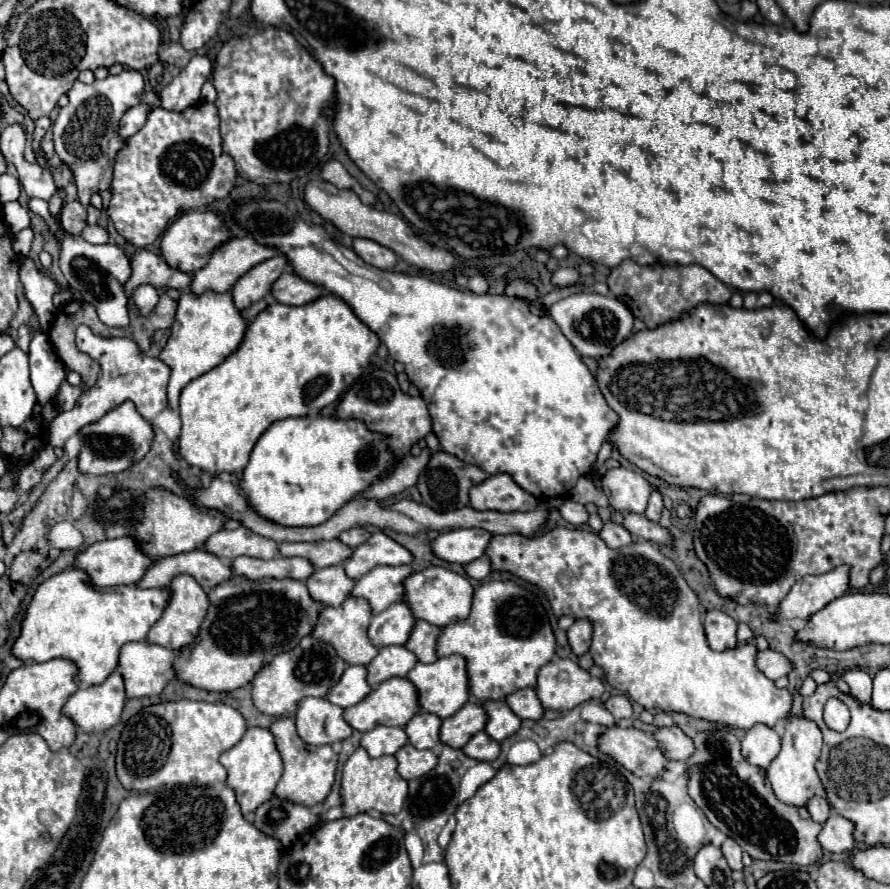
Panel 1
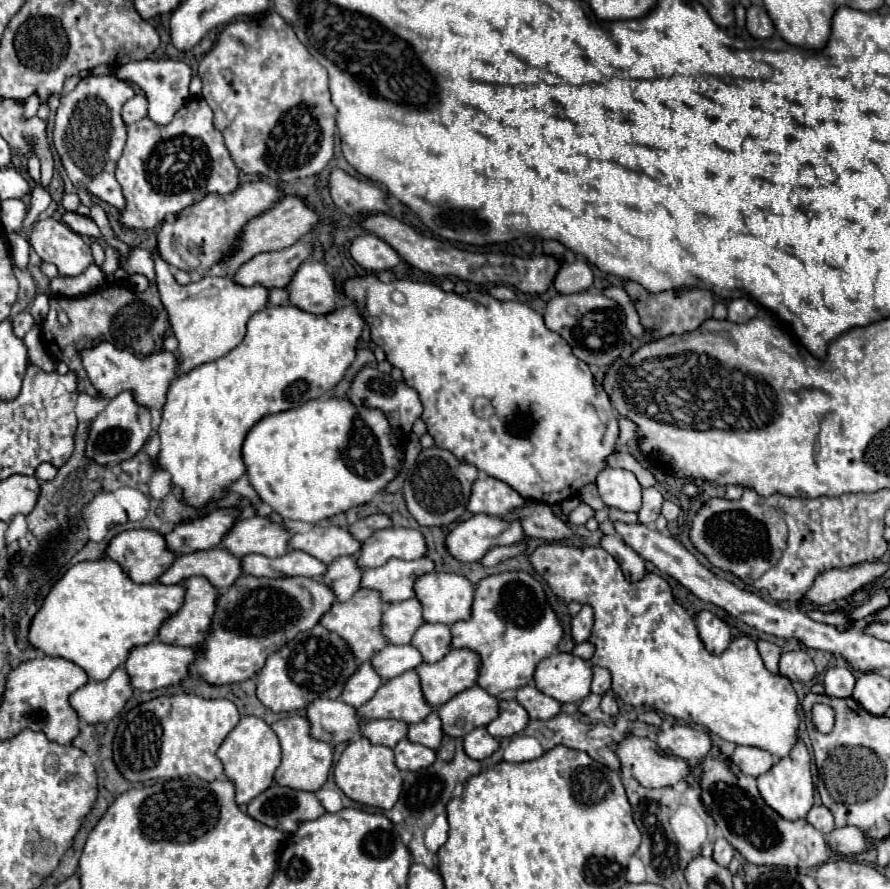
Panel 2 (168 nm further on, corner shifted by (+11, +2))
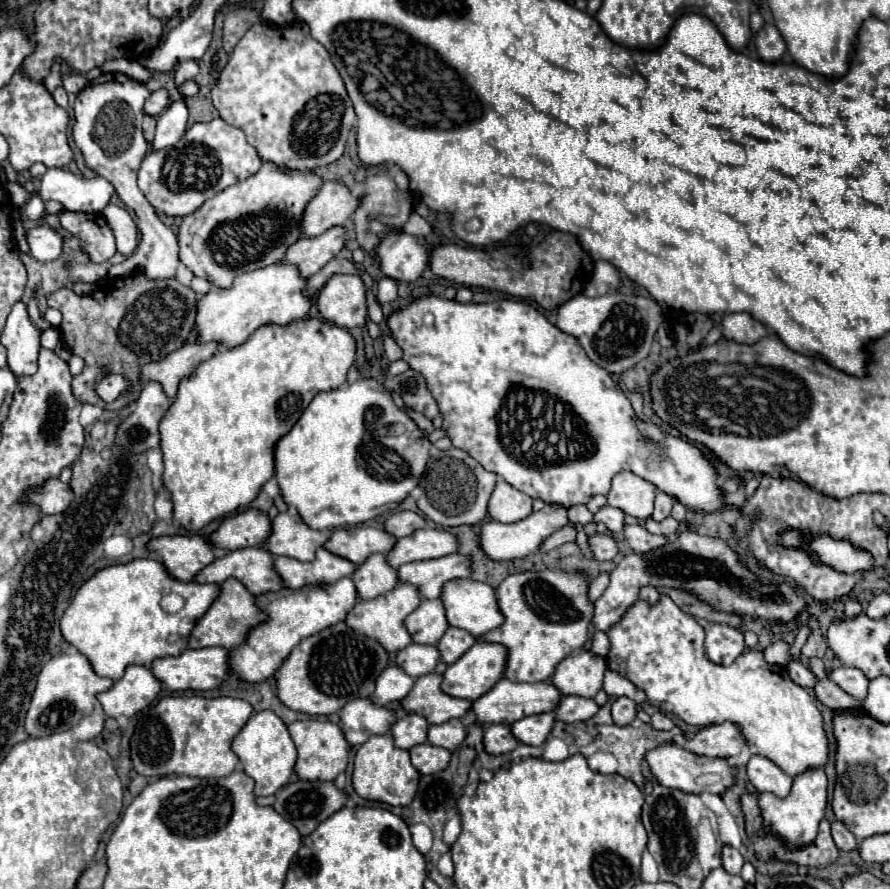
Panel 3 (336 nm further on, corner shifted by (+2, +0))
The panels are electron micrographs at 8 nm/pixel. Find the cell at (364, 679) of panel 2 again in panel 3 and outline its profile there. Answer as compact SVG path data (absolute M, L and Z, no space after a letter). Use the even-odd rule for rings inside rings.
M390 665L384 669L384 673L376 681L376 691L372 693L372 701L378 705L388 705L394 701L402 701L414 687L414 681L404 669L398 669L398 665Z

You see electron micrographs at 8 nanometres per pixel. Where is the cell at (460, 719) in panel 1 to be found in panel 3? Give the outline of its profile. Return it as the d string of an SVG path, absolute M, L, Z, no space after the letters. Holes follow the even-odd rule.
M500 679L494 689L490 689L486 695L482 695L480 699L474 701L472 711L476 713L476 721L482 725L488 723L514 723L522 717L534 715L534 713L548 713L548 711L556 711L560 705L560 699L564 695L548 681L540 681L540 683L516 683L510 679Z

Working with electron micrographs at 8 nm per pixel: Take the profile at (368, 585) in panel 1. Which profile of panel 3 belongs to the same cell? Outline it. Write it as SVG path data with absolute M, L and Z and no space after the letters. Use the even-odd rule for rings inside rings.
M452 553L440 559L416 561L398 567L398 577L404 583L420 587L424 599L436 599L442 595L444 583L452 579L466 579L472 573L472 557Z

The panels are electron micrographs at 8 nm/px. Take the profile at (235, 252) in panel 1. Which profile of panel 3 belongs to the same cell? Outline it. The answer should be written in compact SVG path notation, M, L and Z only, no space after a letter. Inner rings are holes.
M326 181L304 211L302 237L316 237L330 227L346 225L358 205L360 199L342 181Z

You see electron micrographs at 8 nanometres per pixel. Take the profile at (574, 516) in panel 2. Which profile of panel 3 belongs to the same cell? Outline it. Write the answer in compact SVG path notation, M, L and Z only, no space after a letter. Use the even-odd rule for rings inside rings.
M604 507L594 515L594 523L604 523L612 533L620 533L624 529L624 511L614 507Z

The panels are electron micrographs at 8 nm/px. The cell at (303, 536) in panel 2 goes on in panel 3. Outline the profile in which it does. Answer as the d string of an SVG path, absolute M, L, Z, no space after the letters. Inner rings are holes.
M348 527L348 529L336 529L324 547L334 555L340 555L360 565L372 553L388 553L394 547L394 541L398 539L390 537L386 529Z

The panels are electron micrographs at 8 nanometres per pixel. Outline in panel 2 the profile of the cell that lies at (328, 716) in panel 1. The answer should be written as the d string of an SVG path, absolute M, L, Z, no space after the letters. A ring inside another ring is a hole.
M317 699L317 703L309 703L305 715L309 721L309 733L317 741L337 745L355 739L361 729L355 709L339 699Z

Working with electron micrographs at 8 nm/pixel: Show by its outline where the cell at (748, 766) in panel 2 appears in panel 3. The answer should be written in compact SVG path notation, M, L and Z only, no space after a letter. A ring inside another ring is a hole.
M754 755L748 761L748 777L758 793L774 793L776 797L786 797L790 793L792 777L788 777L778 765L766 757Z

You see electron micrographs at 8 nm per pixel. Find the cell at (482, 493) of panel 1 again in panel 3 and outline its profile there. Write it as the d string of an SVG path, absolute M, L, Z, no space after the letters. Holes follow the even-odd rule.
M498 479L488 503L488 513L500 523L514 523L532 513L532 499L508 485L504 479Z

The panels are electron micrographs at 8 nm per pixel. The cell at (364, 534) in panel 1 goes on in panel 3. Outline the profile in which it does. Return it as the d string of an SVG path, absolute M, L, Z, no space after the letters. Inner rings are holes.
M398 511L386 521L386 531L396 537L406 537L422 527L426 527L426 521L414 511Z

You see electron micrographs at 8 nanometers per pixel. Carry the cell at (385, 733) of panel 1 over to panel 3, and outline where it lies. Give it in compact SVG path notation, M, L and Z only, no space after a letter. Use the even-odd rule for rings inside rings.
M408 713L406 717L398 719L392 725L392 735L396 741L396 747L400 749L412 749L414 745L420 745L428 739L428 721L418 713Z

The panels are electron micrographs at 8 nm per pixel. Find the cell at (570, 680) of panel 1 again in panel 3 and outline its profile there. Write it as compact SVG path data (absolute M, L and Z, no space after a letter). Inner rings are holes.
M578 649L558 663L552 683L564 695L596 697L596 693L602 689L606 669L604 657L587 649Z

